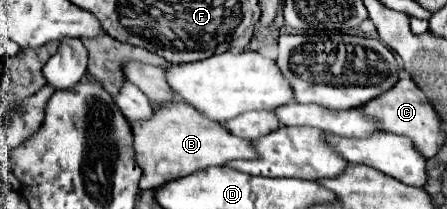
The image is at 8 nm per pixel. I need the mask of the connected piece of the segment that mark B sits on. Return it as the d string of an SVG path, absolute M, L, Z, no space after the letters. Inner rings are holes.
M171 102L159 106L149 120L141 120L133 124L133 148L137 154L137 164L143 170L139 188L149 190L171 180L189 176L197 170L205 170L209 166L225 166L231 160L253 160L259 156L251 148L251 140L233 136L219 122L207 120L199 116L195 108L183 102Z

